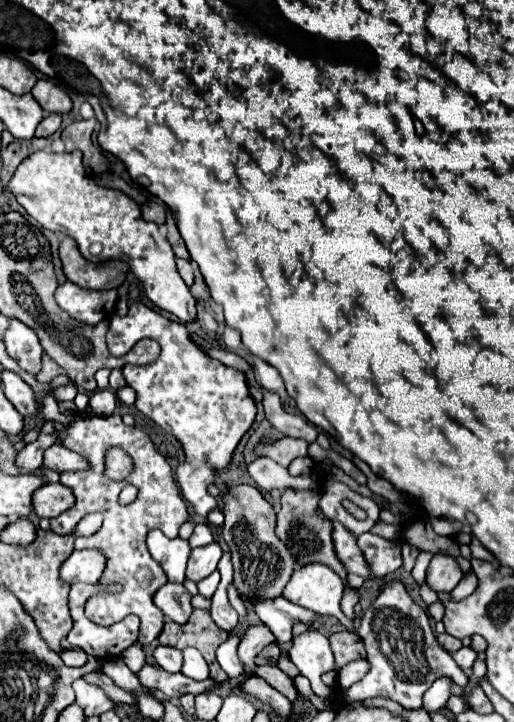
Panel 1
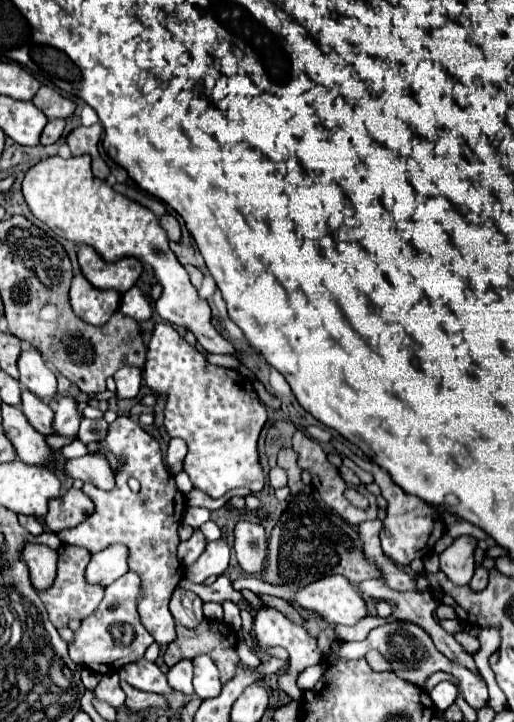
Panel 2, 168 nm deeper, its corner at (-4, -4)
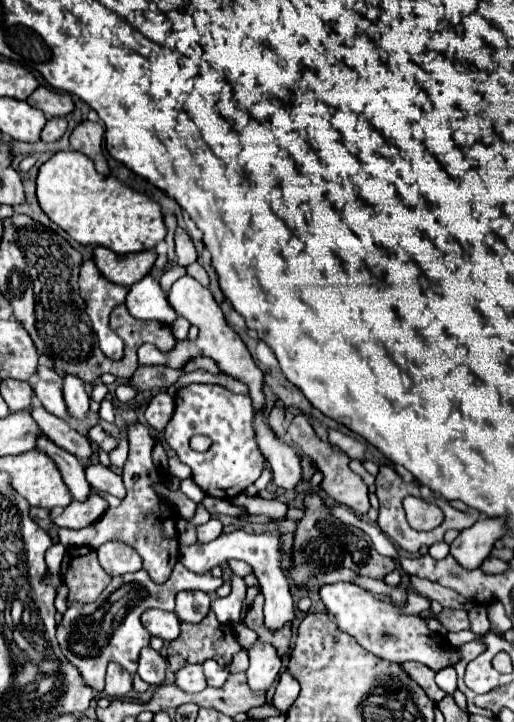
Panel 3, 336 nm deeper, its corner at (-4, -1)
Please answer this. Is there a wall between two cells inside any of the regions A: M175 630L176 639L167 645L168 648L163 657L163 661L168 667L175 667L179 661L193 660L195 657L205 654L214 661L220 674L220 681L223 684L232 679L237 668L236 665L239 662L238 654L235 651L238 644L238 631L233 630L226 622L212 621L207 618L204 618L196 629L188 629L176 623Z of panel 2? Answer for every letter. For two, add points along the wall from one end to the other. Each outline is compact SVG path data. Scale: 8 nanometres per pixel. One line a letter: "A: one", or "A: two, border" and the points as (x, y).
A: one

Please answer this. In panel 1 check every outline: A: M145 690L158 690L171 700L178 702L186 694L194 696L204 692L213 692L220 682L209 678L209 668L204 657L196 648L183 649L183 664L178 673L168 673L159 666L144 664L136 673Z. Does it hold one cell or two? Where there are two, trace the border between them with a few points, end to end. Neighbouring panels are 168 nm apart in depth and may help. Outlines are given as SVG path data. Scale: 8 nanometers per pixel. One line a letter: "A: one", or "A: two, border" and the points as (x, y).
A: two, border (179, 672), (197, 680), (209, 678)

